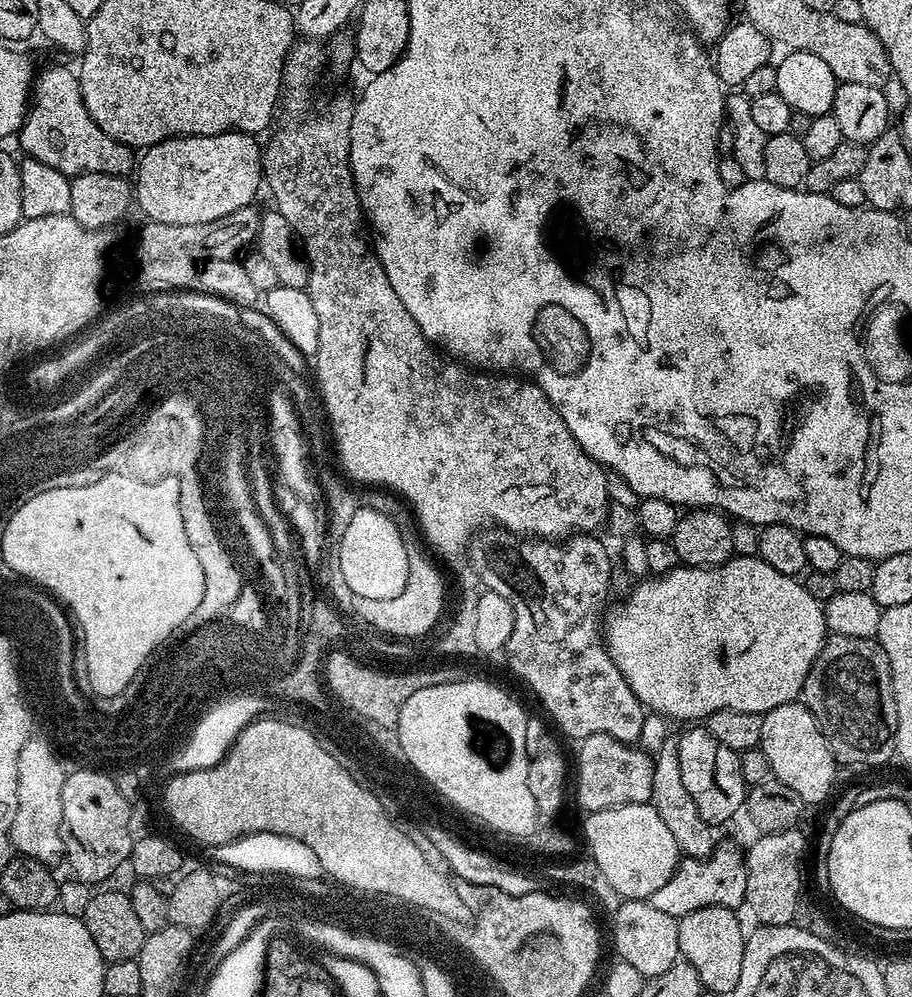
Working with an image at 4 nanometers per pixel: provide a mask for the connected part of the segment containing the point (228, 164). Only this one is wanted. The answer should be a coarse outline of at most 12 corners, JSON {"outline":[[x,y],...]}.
{"outline":[[247,132],[174,136],[134,169],[151,222],[198,226],[262,192]]}

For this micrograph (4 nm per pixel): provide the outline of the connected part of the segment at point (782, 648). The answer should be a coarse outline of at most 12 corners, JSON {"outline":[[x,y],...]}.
{"outline":[[757,555],[641,579],[604,644],[649,713],[793,703],[823,603]]}

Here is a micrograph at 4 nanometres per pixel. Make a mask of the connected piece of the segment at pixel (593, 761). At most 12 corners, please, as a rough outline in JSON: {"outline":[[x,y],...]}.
{"outline":[[606,734],[579,741],[585,813],[651,801],[653,757]]}

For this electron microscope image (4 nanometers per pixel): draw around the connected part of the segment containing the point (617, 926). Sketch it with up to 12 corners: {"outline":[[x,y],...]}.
{"outline":[[647,900],[611,917],[616,956],[651,978],[681,959],[679,919]]}

